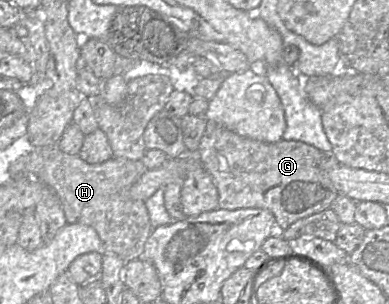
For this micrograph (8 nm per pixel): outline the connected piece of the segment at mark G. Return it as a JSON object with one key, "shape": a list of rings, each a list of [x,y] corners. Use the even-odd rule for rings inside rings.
{"shape":[[[209,120],[197,151],[200,165],[211,175],[217,187],[219,209],[260,208],[269,210],[275,216],[277,231],[287,229],[299,219],[330,209],[333,201],[340,195],[319,167],[320,162],[328,155],[330,153],[300,141],[282,139],[276,143],[266,143],[251,140]]]}

